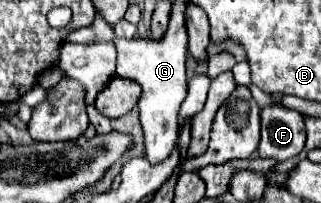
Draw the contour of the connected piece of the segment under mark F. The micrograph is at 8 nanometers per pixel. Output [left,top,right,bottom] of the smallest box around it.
[259,106,305,162]

